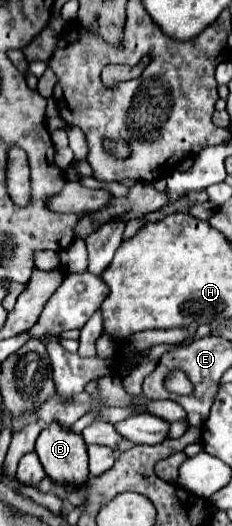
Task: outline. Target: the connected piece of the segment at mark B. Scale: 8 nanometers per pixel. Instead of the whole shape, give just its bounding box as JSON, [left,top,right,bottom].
[36,423,88,485]

